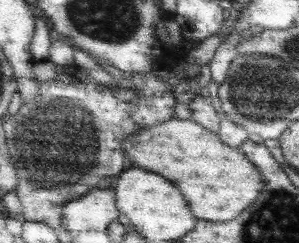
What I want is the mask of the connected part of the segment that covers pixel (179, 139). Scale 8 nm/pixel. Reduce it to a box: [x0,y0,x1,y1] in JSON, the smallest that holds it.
[125,120,261,222]

